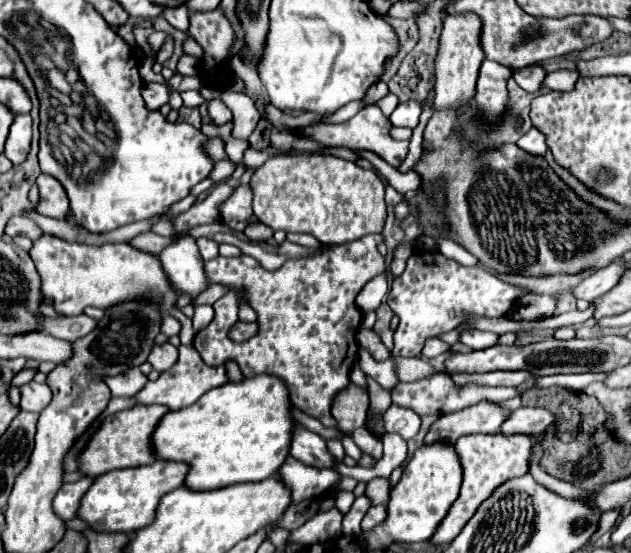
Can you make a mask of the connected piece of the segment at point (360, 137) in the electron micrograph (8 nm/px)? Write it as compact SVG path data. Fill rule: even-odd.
M370 105L363 108L358 114L340 122L340 124L320 124L320 126L302 126L296 130L296 136L300 138L310 138L322 146L348 146L348 148L356 148L356 150L370 150L374 154L378 154L382 160L386 160L392 168L400 168L400 164L404 162L406 154L408 154L408 140L394 140L390 136L392 130L392 122L382 114L382 111L376 105Z

